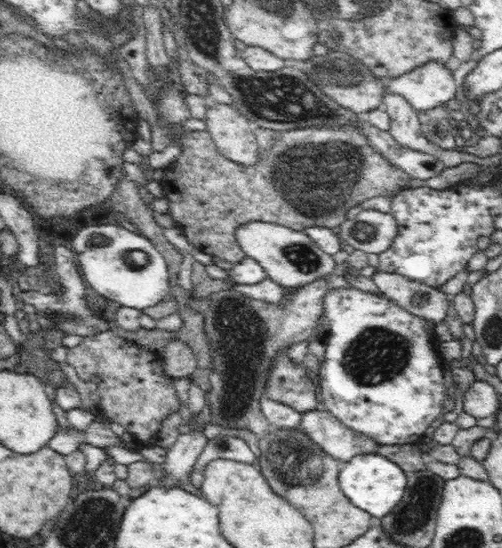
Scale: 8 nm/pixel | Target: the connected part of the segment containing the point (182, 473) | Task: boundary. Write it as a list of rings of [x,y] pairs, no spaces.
[[[201,432],[181,434],[175,444],[167,449],[165,463],[159,466],[164,474],[154,481],[139,486],[139,488],[131,488],[128,500],[131,501],[141,496],[146,489],[158,485],[181,487],[185,483],[189,483],[195,464],[207,442],[208,440]]]

